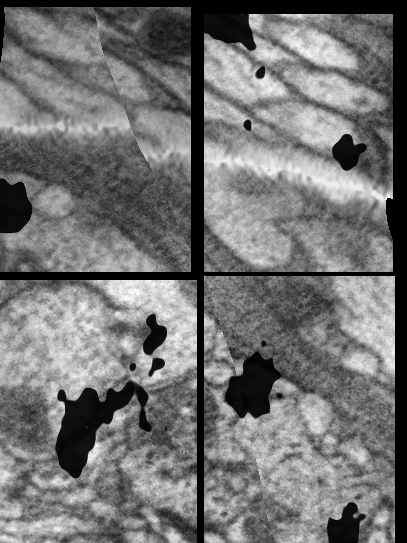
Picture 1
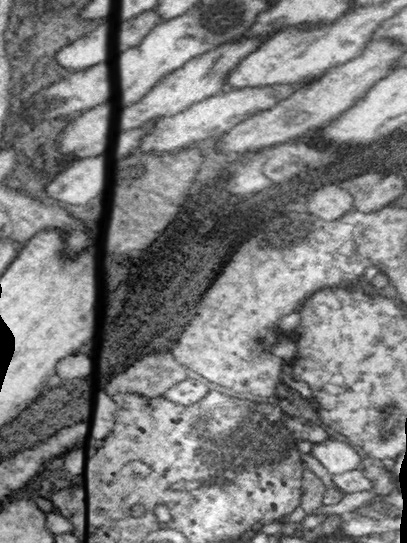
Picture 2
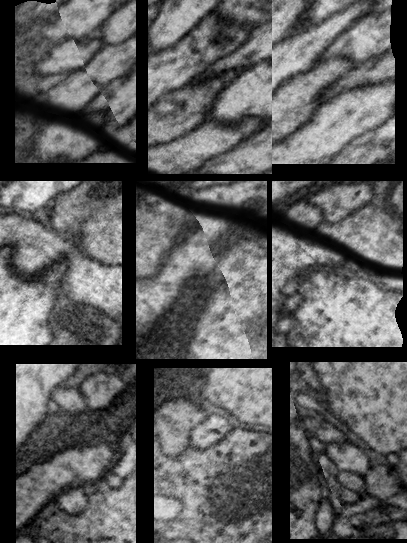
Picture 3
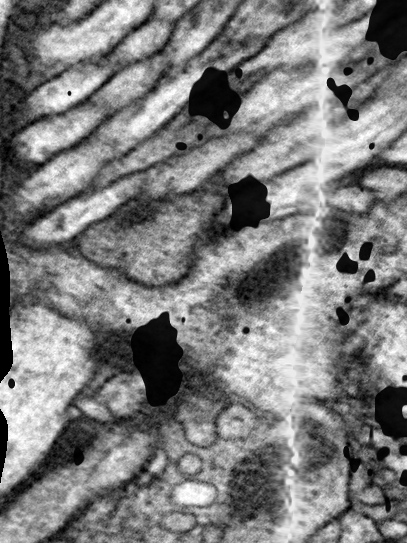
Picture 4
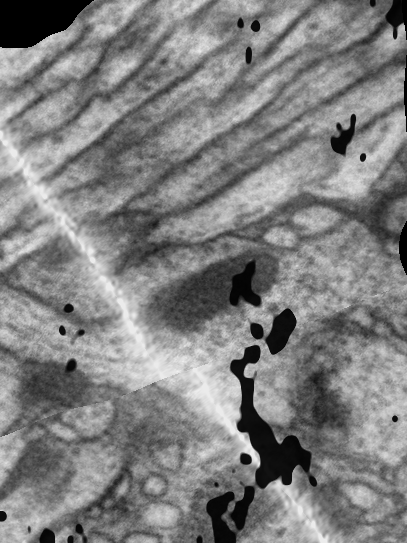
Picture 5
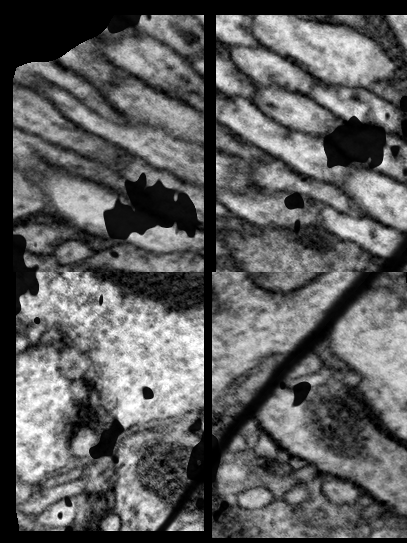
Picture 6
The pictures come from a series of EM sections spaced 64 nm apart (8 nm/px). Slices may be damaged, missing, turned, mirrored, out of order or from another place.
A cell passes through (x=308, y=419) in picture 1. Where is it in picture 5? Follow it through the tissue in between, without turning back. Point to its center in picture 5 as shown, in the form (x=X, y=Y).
(x=121, y=493)

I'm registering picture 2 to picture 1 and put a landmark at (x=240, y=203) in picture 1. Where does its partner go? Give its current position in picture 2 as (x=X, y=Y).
(x=145, y=186)

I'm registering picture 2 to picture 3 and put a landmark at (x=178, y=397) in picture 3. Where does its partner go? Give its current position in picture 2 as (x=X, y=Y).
(x=153, y=358)

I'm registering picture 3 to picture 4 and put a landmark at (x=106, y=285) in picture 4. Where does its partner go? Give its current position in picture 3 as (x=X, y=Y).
(x=63, y=260)

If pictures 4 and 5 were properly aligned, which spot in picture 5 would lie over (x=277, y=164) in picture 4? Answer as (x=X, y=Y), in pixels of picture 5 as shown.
(x=209, y=185)

